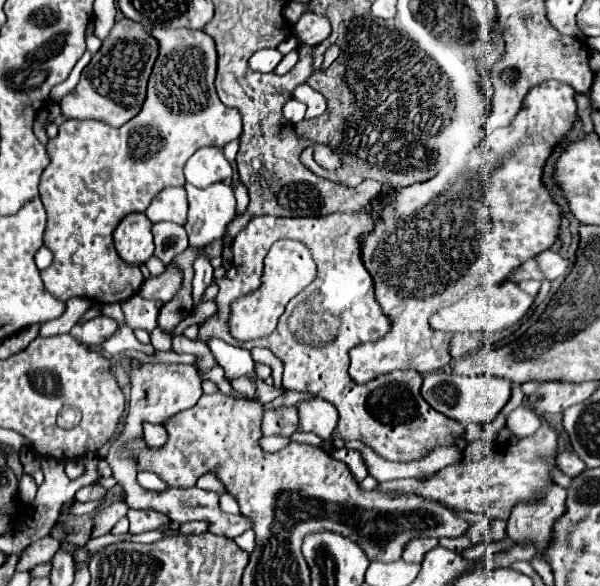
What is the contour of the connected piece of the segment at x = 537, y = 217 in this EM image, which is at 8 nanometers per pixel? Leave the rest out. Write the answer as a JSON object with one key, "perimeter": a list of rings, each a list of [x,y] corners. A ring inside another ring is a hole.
{"perimeter":[[[548,80],[548,82],[542,82],[542,84],[534,86],[534,88],[526,94],[524,104],[522,104],[522,110],[516,114],[516,118],[514,118],[506,128],[496,130],[496,132],[492,134],[494,140],[490,140],[490,142],[482,148],[480,154],[486,154],[486,162],[482,164],[482,170],[478,168],[478,164],[472,164],[472,178],[466,178],[466,170],[462,170],[462,172],[460,172],[458,176],[454,176],[454,178],[440,178],[440,176],[434,176],[432,180],[428,180],[426,196],[412,198],[412,200],[410,200],[410,186],[400,188],[400,192],[398,192],[398,196],[392,200],[392,204],[388,204],[388,208],[380,214],[374,232],[368,234],[368,236],[362,240],[362,260],[364,260],[364,264],[366,264],[366,268],[368,268],[372,280],[374,280],[376,300],[378,300],[378,304],[382,306],[384,314],[392,320],[392,330],[390,330],[388,336],[376,340],[376,342],[366,342],[366,344],[360,344],[360,346],[356,346],[356,348],[350,350],[350,376],[354,378],[356,384],[366,384],[366,382],[378,378],[380,374],[388,374],[388,372],[392,372],[392,370],[406,370],[406,368],[412,368],[412,370],[416,370],[416,372],[420,372],[420,374],[426,374],[426,372],[434,372],[434,370],[444,368],[444,366],[452,360],[450,354],[448,354],[448,344],[450,344],[450,338],[452,338],[452,336],[448,336],[446,332],[436,332],[436,330],[430,326],[430,316],[432,316],[434,312],[438,312],[440,308],[454,304],[454,302],[460,300],[464,294],[468,294],[468,292],[474,290],[476,286],[480,286],[484,274],[492,272],[494,268],[496,268],[496,270],[514,270],[514,268],[518,268],[520,264],[524,264],[526,260],[530,260],[530,258],[538,256],[540,252],[552,248],[552,244],[554,244],[556,238],[558,238],[560,208],[550,200],[550,194],[546,194],[546,190],[544,190],[544,186],[542,186],[542,168],[544,168],[544,162],[546,162],[546,158],[550,156],[554,144],[566,136],[566,132],[570,130],[570,126],[572,126],[572,122],[574,122],[574,116],[576,116],[576,100],[574,100],[574,96],[576,96],[576,92],[574,92],[568,84],[562,84],[562,82],[556,82],[556,80]]]}

